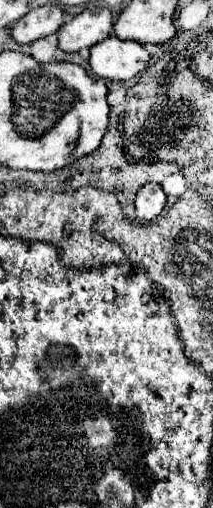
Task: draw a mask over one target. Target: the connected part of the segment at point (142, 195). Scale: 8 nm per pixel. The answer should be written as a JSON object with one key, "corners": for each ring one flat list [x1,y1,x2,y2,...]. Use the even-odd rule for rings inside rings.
{"corners":[[147,183,137,191,135,197,135,219,139,223,149,223,153,221,165,205,165,193,161,185,157,183]]}

